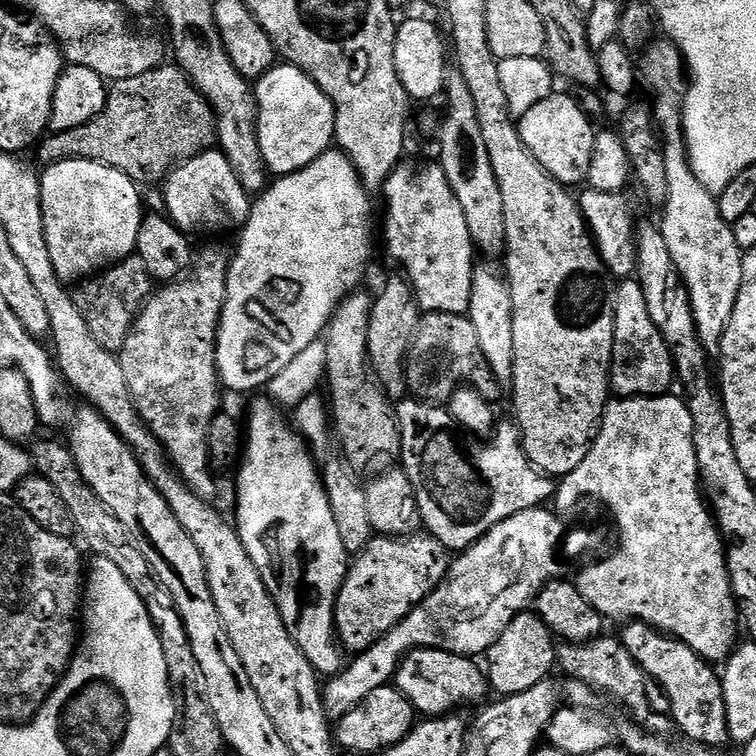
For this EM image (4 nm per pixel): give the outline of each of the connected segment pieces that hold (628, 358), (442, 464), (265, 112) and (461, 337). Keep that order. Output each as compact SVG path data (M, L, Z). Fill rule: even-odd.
M621 279L616 290L616 357L612 369L612 392L620 398L663 396L673 391L672 383L677 383L677 380L676 357L662 330L658 330L654 318L650 318L644 288L639 279Z
M424 402L415 403L405 403L403 405L405 408L401 407L398 412L401 427L400 443L403 448L402 461L404 460L402 464L411 473L412 482L417 488L423 527L445 548L449 550L471 548L494 526L506 522L506 518L514 518L514 514L522 514L522 510L547 505L553 499L553 477L544 475L532 465L527 453L524 452L524 442L515 423L501 423L494 432L496 444L484 444L488 442L465 432L456 423L456 419L452 417L447 407L429 406ZM439 488L448 496L460 496L465 491L464 504L444 505L444 496L439 492Z
M280 62L255 81L254 91L260 107L258 140L264 164L273 177L294 175L333 147L338 109L310 74L294 64Z
M429 312L423 317L421 330L416 333L415 340L410 345L410 355L406 361L408 370L408 386L413 393L417 392L424 402L448 402L460 388L468 385L478 386L478 390L488 400L499 401L500 384L497 373L485 361L482 346L478 340L478 330L474 322L464 314L455 316L449 312Z

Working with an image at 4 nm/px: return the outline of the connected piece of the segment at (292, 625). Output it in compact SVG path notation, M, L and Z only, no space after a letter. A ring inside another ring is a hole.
M265 398L253 406L248 424L246 420L246 443L238 469L240 481L236 484L234 527L254 566L262 574L296 644L321 677L331 678L346 668L346 652L338 643L335 626L336 600L348 576L350 553L344 548L321 469L318 464L316 468L315 458L307 452L303 435L291 423L288 425L279 411L283 412L271 399Z

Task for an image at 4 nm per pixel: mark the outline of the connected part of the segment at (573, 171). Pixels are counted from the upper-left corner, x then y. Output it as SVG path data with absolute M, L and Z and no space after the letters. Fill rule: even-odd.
M553 94L538 107L522 113L518 127L523 141L531 149L534 158L553 178L565 186L580 184L592 174L592 159L596 150L597 129L592 129L593 117L585 112L579 99L573 96Z

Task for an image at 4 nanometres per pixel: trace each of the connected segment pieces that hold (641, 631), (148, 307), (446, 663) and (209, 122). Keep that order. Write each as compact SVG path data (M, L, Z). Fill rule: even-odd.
M628 622L623 625L624 645L645 672L661 688L668 691L668 700L672 703L671 719L677 729L684 731L696 746L719 749L729 743L728 706L724 701L724 681L721 673L716 672L709 661L704 660L686 642L660 632L648 624Z
M208 248L204 253L199 253L198 259L195 261L194 267L190 274L175 281L168 282L163 285L164 288L155 293L152 299L145 305L139 319L136 320L135 327L132 328L131 335L128 336L124 347L120 349L118 355L122 362L122 370L126 370L126 382L130 386L130 394L136 399L136 407L140 409L140 416L143 417L144 423L151 429L152 433L160 439L160 445L163 446L168 454L168 459L172 462L172 467L180 473L180 476L191 486L199 496L212 498L216 492L216 480L214 469L208 459L208 431L210 430L210 422L221 411L220 392L222 393L222 381L220 379L220 371L216 369L216 343L220 330L220 318L223 314L224 304L227 298L227 278L230 256L224 252L219 252L216 248Z
M416 648L400 663L400 668L396 671L394 677L395 687L399 688L400 693L411 701L416 708L417 713L423 714L428 718L439 718L455 713L456 708L460 708L463 704L476 704L484 695L489 695L490 685L483 667L480 668L475 659L459 656L453 652L443 652L437 648Z
M168 62L138 78L119 81L102 114L74 130L49 135L39 148L44 162L97 160L145 186L167 181L180 165L209 151L217 140L215 108L181 68Z

